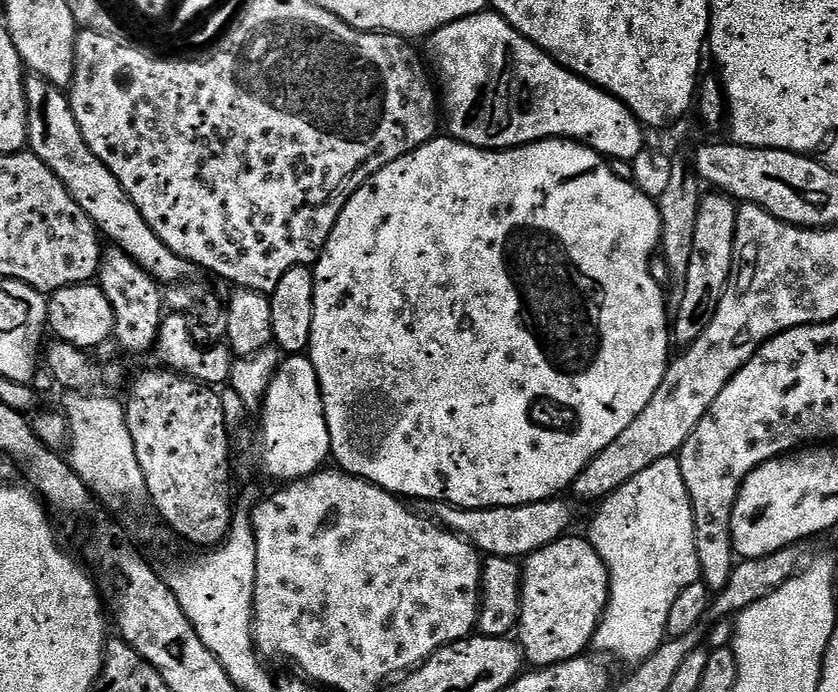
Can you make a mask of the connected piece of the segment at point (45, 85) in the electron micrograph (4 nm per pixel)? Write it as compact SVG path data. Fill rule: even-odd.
M35 74L29 75L25 79L24 93L28 99L27 147L63 182L66 190L74 198L74 202L78 202L80 209L92 219L92 223L96 225L97 229L107 239L109 236L115 247L124 251L134 262L138 262L138 266L142 266L161 285L169 286L187 281L189 279L187 276L194 272L194 265L171 252L160 241L158 234L154 234L154 230L146 222L146 218L142 218L138 206L134 206L134 202L128 197L126 190L122 190L118 178L114 178L114 174L110 174L110 170L106 170L104 163L96 157L94 150L90 150L90 146L86 146L86 138L82 138L82 130L72 113L69 97L61 89L55 88L49 80L44 80Z

